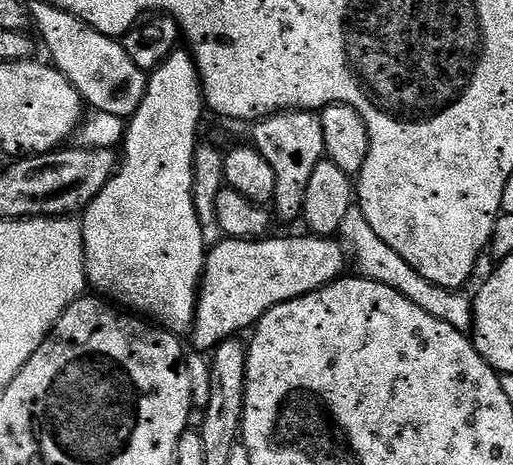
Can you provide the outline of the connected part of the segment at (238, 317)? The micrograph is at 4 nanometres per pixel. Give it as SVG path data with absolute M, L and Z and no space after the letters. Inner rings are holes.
M309 237L226 238L219 246L211 245L198 293L198 312L192 331L195 344L207 352L213 351L221 342L233 339L237 330L249 331L272 307L339 281L346 258L348 262L347 251L333 237Z

